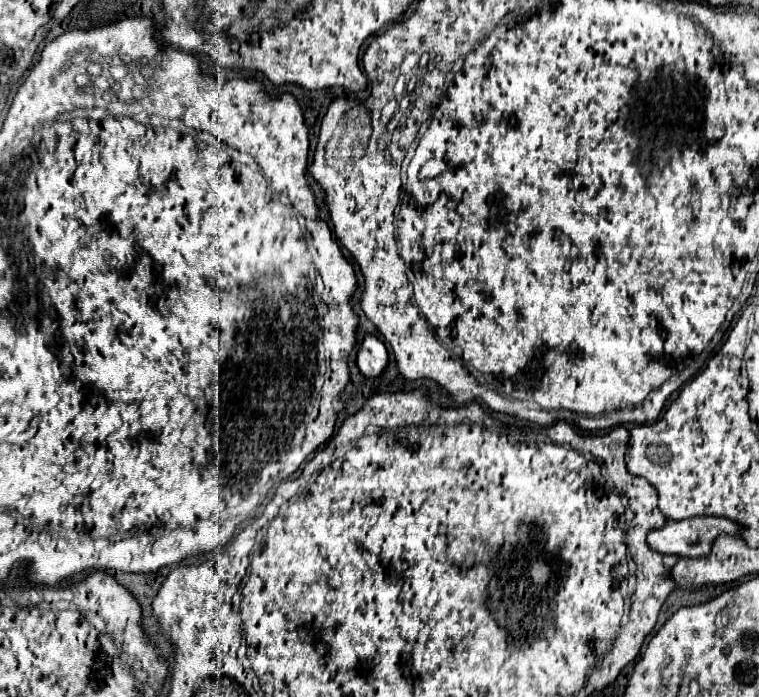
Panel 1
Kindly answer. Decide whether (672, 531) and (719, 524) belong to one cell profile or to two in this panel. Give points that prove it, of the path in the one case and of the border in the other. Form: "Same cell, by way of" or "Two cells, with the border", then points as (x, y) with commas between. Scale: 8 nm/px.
Same cell, by way of (673, 534)

